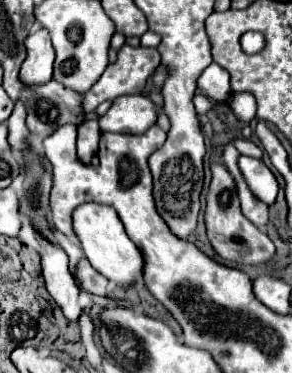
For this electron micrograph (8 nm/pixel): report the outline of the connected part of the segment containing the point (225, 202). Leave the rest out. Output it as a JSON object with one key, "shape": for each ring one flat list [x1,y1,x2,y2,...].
{"shape":[[215,145,211,153,211,171,213,171,213,181,209,185,207,193,207,209,205,209,205,225,207,225,207,237,213,245,213,249,227,261,237,261,237,263,265,263,267,259,273,257,275,245,267,237,267,233,259,231,257,225,253,225,247,217,243,217,241,207,239,207,239,197,237,197,237,187,231,177,231,173,225,169,221,161,223,145]]}

